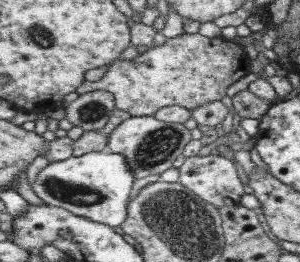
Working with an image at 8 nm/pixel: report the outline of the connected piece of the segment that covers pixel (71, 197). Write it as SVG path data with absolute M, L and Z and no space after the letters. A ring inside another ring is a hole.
M99 151L50 162L37 174L35 182L31 182L31 188L46 204L114 228L127 219L129 194L134 180L135 175L123 154Z

